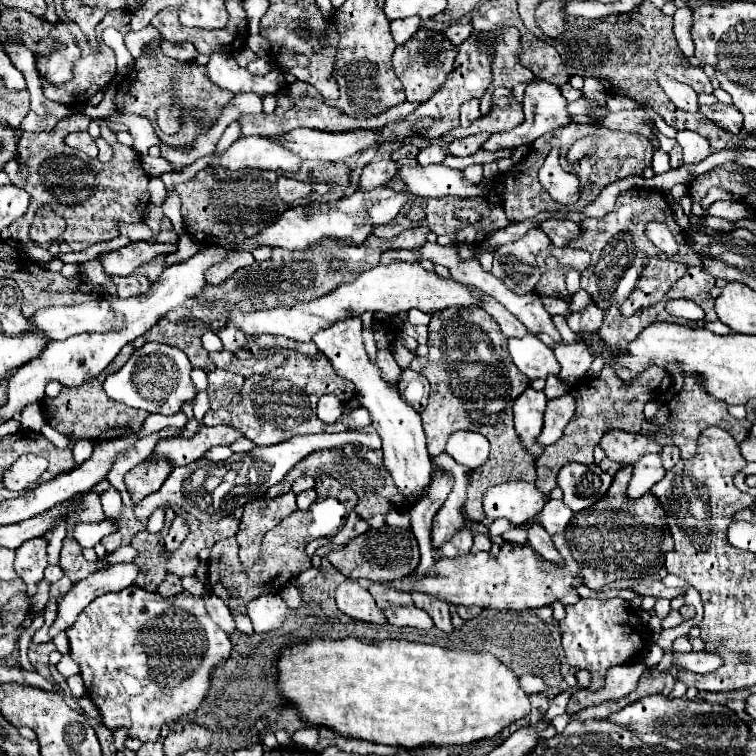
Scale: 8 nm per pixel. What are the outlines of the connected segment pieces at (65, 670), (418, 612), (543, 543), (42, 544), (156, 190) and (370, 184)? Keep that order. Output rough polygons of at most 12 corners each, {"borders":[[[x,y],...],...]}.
{"borders":[[[69,654],[62,656],[58,671],[64,677],[78,675],[78,665]],[[416,605],[384,609],[394,627],[432,629],[430,615]],[[538,523],[528,527],[528,543],[546,561],[562,561],[552,537]],[[30,539],[16,549],[16,573],[28,585],[36,587],[48,567],[48,541]],[[160,177],[150,179],[148,191],[154,205],[164,205],[168,193]],[[372,161],[364,167],[360,189],[388,183],[398,171],[394,161]]]}

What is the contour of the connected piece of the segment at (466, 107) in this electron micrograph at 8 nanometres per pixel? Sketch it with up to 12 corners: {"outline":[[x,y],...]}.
{"outline":[[480,99],[466,101],[460,125],[468,127],[480,117]]}

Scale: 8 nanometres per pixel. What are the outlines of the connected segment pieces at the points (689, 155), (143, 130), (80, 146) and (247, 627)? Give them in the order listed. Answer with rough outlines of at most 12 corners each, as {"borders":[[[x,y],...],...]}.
{"borders":[[[678,131],[684,163],[710,155],[710,141],[692,131]],[[112,113],[108,119],[130,129],[132,147],[146,155],[158,145],[148,119],[134,113]],[[87,131],[73,132],[65,142],[96,157],[96,145]],[[233,610],[231,614],[239,631],[248,635],[254,633],[247,615]]]}

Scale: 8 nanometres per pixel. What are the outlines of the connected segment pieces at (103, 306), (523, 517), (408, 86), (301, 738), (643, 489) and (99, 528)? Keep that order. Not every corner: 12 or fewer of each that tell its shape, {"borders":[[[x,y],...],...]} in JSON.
{"borders":[[[106,299],[34,313],[48,339],[122,329]],[[500,483],[484,495],[484,515],[524,525],[546,503],[534,483]],[[418,29],[392,55],[406,101],[428,101],[458,49]],[[298,729],[292,735],[296,745],[312,749],[318,741],[318,729]],[[658,455],[632,463],[628,499],[648,493],[666,473]],[[114,521],[74,525],[74,539],[94,547],[116,533]]]}

